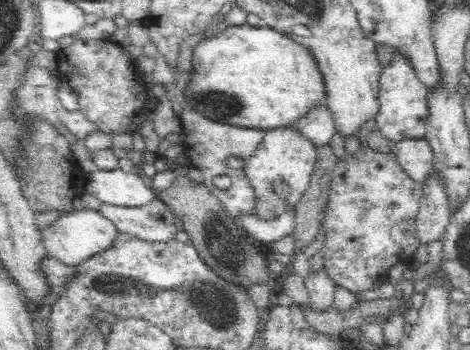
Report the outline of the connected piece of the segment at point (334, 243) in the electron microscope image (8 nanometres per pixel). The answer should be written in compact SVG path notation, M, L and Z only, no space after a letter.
M358 146L356 152L342 154L333 167L330 181L320 222L323 239L318 255L324 266L322 272L338 287L350 292L372 290L388 283L390 268L411 264L412 254L419 246L414 229L421 210L423 186L410 179L394 152L378 152L370 146Z

